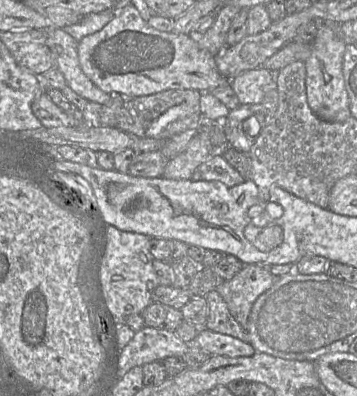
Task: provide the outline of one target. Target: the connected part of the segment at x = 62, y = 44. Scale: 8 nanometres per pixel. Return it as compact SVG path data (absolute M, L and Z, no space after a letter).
M63 28L47 31L46 44L54 58L54 66L66 79L66 85L88 101L105 105L110 101L111 94L98 88L83 72L78 57L78 42Z

